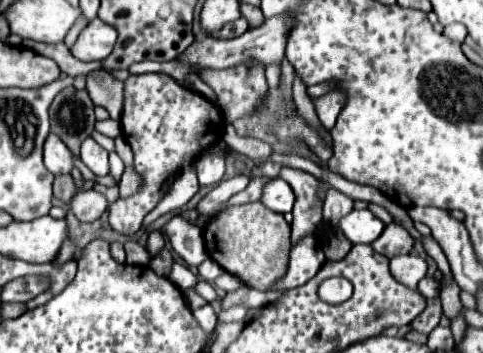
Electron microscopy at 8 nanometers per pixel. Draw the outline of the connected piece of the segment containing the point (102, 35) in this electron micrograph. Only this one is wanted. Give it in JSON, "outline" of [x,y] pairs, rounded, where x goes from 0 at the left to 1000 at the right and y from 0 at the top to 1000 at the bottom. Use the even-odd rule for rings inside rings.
{"outline":[[[193,54],[159,105],[151,133],[143,139],[147,156],[164,173],[209,173],[222,161],[238,127],[238,82],[209,54]]]}

